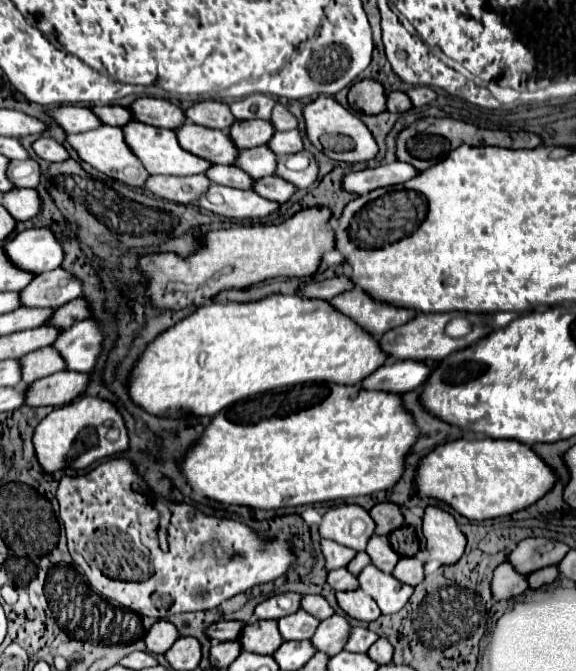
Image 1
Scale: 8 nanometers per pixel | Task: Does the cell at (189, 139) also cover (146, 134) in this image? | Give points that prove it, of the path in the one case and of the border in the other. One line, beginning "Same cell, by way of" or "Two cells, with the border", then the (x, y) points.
Two cells, with the border (175, 130), (182, 149), (207, 159), (211, 164)

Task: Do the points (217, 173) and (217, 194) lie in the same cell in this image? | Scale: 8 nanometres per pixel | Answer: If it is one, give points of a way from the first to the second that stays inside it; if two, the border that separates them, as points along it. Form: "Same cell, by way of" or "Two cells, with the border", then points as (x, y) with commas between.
Two cells, with the border (213, 184), (225, 185), (226, 187), (235, 187), (236, 189), (253, 190)

